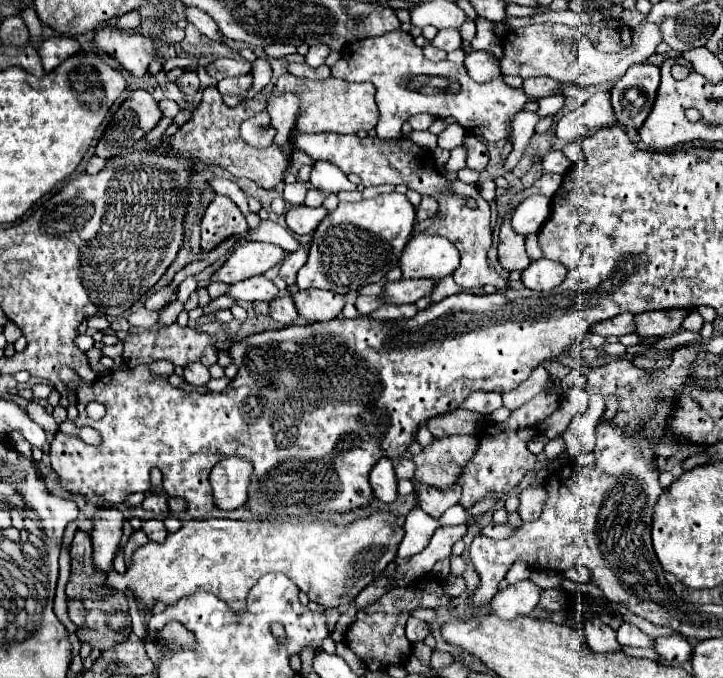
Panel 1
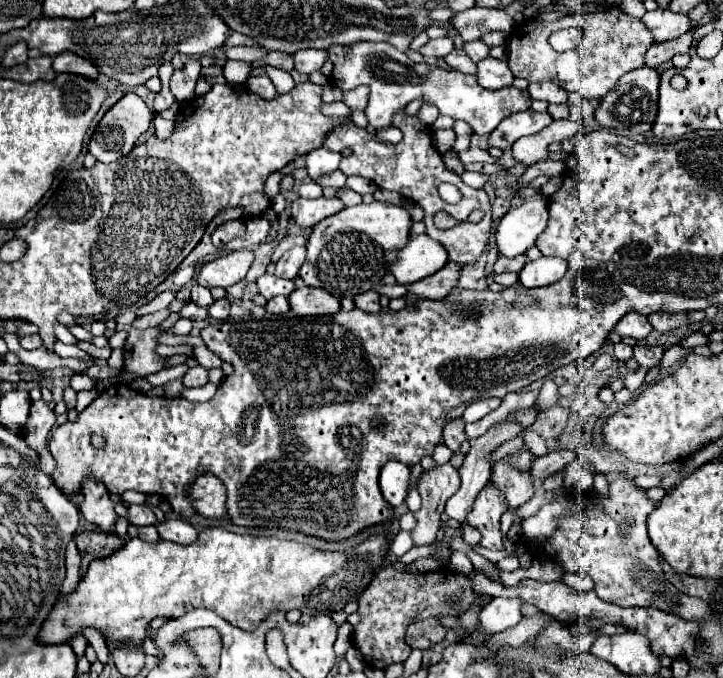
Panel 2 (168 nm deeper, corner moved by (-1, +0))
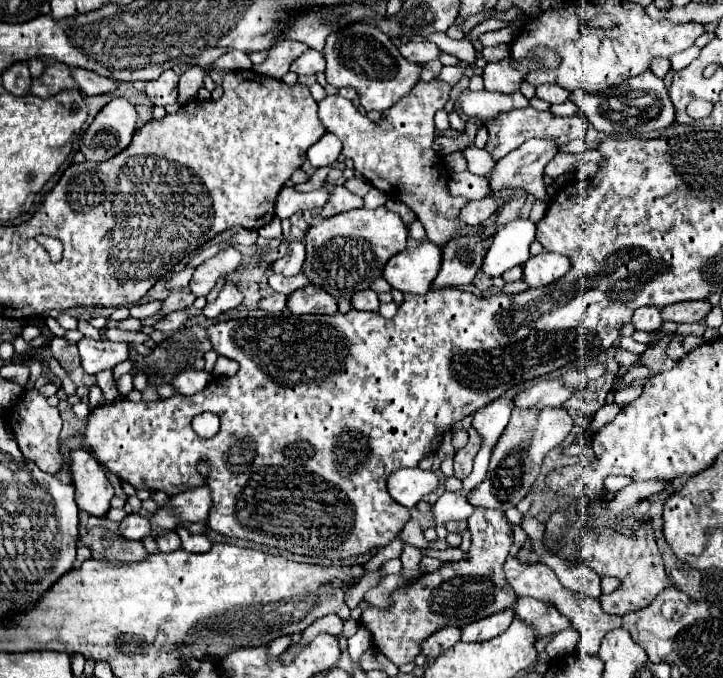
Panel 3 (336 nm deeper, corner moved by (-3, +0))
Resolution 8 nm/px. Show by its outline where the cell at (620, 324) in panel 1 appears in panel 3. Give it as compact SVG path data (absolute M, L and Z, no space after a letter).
M637 308L635 316L633 316L633 326L635 330L641 332L657 332L661 328L663 320L661 320L661 310L659 308Z

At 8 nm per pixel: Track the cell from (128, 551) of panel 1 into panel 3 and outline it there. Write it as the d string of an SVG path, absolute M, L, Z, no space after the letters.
M163 532L163 534L155 536L155 542L157 542L161 552L171 552L171 550L177 550L181 546L177 532Z

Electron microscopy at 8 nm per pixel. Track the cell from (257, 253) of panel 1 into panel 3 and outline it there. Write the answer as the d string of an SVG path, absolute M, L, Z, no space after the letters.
M229 246L227 250L221 250L219 254L215 254L213 258L205 260L201 266L195 268L195 274L189 282L191 292L195 296L207 296L219 278L233 274L241 266L243 266L243 254L237 248Z

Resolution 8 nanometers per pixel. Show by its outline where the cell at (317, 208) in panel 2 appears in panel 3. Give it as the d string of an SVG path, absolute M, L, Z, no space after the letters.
M335 186L335 192L327 200L327 204L321 208L319 218L331 218L335 214L341 214L353 208L361 208L361 206L363 206L363 198L353 196L345 186Z

